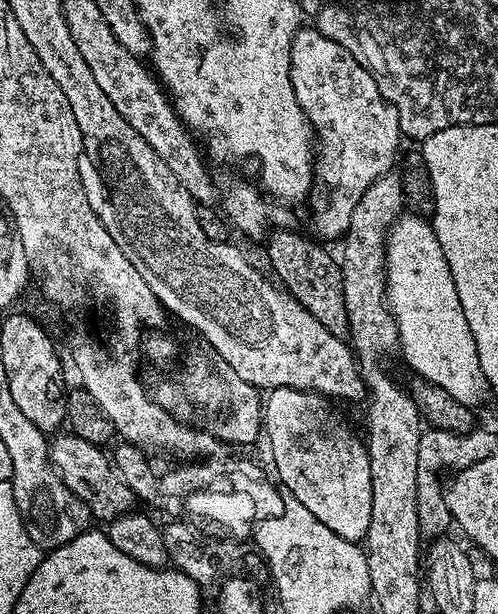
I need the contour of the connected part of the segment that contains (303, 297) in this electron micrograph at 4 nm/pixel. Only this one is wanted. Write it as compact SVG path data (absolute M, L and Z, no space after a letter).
M274 229L266 237L266 261L269 266L272 264L272 269L276 272L275 280L299 305L306 307L306 311L310 311L310 315L314 315L314 319L318 319L322 327L334 334L343 334L348 328L348 316L342 295L342 271L339 260L333 254L331 257L323 249L325 246L315 240L307 241L288 229Z

